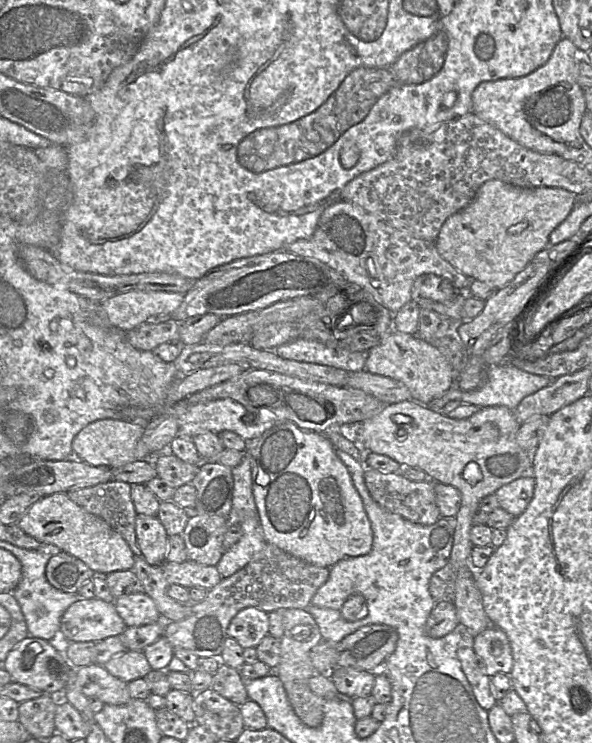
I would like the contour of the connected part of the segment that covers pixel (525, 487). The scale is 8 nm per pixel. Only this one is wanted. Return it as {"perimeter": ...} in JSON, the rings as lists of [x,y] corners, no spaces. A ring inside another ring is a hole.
{"perimeter":[[[529,474],[502,486],[494,494],[500,508],[518,517],[526,510],[531,501],[534,488],[535,478]]]}

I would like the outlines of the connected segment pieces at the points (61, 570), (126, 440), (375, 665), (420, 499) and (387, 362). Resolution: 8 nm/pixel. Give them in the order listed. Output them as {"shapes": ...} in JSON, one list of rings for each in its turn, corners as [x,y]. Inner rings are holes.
{"shapes":[[[[62,552],[49,559],[45,575],[56,589],[65,593],[77,594],[80,587],[97,574],[81,559]]],[[[103,419],[88,424],[73,439],[73,457],[94,467],[118,468],[136,461],[136,445],[147,423]]],[[[385,624],[366,625],[336,644],[337,667],[378,671],[394,652],[397,631]]],[[[366,468],[364,480],[371,497],[391,513],[426,526],[434,524],[441,517],[435,499],[434,485],[436,482],[430,478],[414,482],[396,473],[384,473],[374,468]]],[[[391,331],[368,351],[364,370],[402,382],[409,390],[411,399],[422,405],[445,394],[453,383],[454,370],[442,353],[416,335]]]]}

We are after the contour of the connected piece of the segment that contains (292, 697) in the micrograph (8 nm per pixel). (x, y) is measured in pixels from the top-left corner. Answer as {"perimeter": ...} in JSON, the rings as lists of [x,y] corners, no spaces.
{"perimeter":[[[291,608],[276,611],[282,611],[284,633],[282,638],[280,639],[280,662],[278,666],[274,669],[273,673],[275,673],[282,681],[285,691],[287,693],[289,703],[291,704],[294,712],[299,717],[299,719],[308,727],[318,727],[323,721],[324,705],[327,700],[312,692],[312,690],[308,686],[308,681],[316,673],[310,659],[310,651],[323,640],[322,635],[315,619],[306,609]]]}

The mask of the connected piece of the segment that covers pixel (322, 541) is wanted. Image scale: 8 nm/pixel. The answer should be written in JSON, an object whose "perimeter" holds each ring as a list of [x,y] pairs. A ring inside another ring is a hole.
{"perimeter":[[[285,421],[276,424],[272,428],[265,431],[258,441],[247,441],[251,443],[250,453],[253,456],[252,463],[252,488],[255,503],[257,506],[262,534],[267,543],[273,544],[283,551],[300,558],[308,563],[318,567],[331,568],[338,561],[363,556],[370,552],[372,548],[373,533],[370,521],[367,517],[361,497],[356,490],[351,475],[345,464],[339,459],[336,454],[336,449],[333,447],[330,440],[321,433],[310,430],[304,430],[298,427],[294,422]]]}

